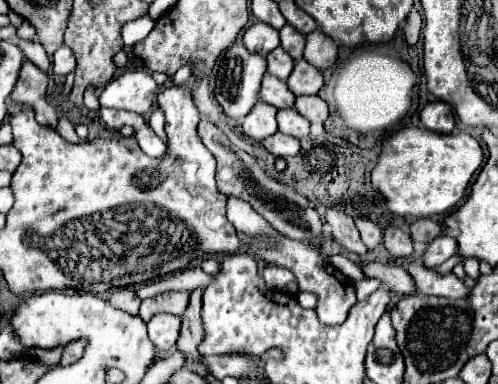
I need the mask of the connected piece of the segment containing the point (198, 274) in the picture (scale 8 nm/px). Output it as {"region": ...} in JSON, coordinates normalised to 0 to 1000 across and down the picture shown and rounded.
{"region":[[[386,698],[386,703],[365,703],[365,708],[349,714],[349,719],[337,719],[329,729],[291,742],[273,766],[283,781],[289,781],[333,755],[394,755],[394,750],[414,750],[418,734],[426,734],[422,714],[414,714],[406,698]]]}

